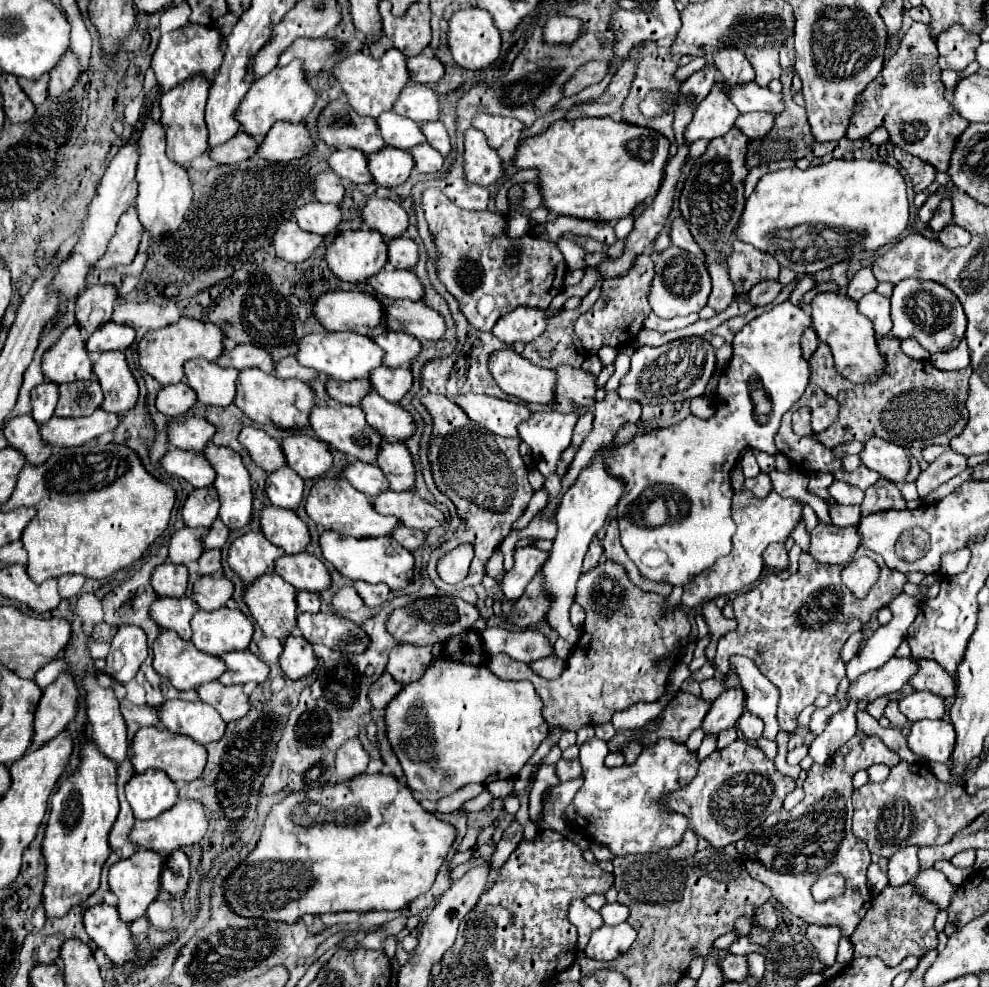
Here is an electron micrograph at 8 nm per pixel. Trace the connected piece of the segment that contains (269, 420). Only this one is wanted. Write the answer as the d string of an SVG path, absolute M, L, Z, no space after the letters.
M242 370L238 378L238 394L234 404L258 424L272 424L282 430L300 430L310 424L310 412L318 406L316 392L310 384L302 380L280 380L274 374L264 374L262 370Z

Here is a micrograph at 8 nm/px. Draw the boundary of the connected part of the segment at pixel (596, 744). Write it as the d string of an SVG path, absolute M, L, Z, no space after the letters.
M598 738L589 739L580 746L578 758L584 772L584 784L570 802L566 820L616 856L662 852L678 846L688 830L688 818L670 810L664 804L664 798L696 778L700 768L698 754L690 752L684 742L676 742L672 738L660 738L656 744L644 746L634 764L618 768L604 766L608 753L607 743Z

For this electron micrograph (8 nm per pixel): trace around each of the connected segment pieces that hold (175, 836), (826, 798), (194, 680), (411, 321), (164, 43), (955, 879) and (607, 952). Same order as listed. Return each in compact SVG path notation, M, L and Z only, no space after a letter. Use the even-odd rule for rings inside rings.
M178 800L176 806L172 806L170 810L162 812L152 820L136 820L130 838L138 844L138 848L170 854L174 848L198 844L206 832L208 832L208 816L204 812L204 804L198 800Z
M856 732L852 740L848 740L826 764L814 764L808 770L808 778L804 780L804 800L790 812L784 810L780 822L778 824L778 812L770 814L764 824L760 828L756 828L750 836L738 840L736 848L748 868L748 872L752 874L752 878L760 880L762 884L766 884L772 890L772 896L784 906L788 908L794 916L802 918L808 924L816 924L816 926L838 926L842 930L844 938L850 938L858 926L858 922L864 918L872 894L866 886L866 870L870 866L870 852L868 846L856 838L852 834L852 776L858 770L866 770L872 764L886 764L886 766L896 766L900 762L900 756L888 748L878 736L868 736L862 732ZM822 874L842 874L846 878L846 892L840 898L828 900L824 904L814 902L812 894L810 894L810 886L818 880L818 876Z
M162 630L160 636L156 638L152 650L154 650L154 670L162 678L168 678L176 690L192 690L192 688L198 688L206 682L214 682L228 670L220 658L200 652L192 642L182 640L172 630Z
M388 300L386 302L388 328L412 334L420 340L440 340L446 332L446 320L440 312L426 306L422 300Z
M188 24L184 28L164 34L152 58L152 70L156 74L156 80L162 86L162 92L168 92L194 76L204 76L208 82L214 82L214 78L220 72L222 58L224 58L222 44L224 40L220 38L220 30L216 26Z
M936 862L934 868L940 870L940 872L944 872L954 886L962 886L966 882L966 878L968 878L968 872L966 870L960 870L960 868L952 866L950 862Z
M622 922L618 926L602 926L592 934L584 954L592 960L612 962L614 958L624 954L634 940L636 940L636 930L632 930L628 922Z

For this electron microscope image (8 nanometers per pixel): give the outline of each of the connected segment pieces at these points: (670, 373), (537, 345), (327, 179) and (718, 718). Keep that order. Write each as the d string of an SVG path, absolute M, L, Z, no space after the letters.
M700 336L678 338L660 348L640 346L630 360L630 372L620 380L620 398L636 400L642 404L682 402L704 394L704 388L716 368L714 346Z
M584 304L576 310L562 310L556 318L556 322L552 322L552 326L548 326L546 334L528 342L522 356L526 360L530 360L536 366L542 368L558 368L562 364L568 364L572 368L580 368L582 362L586 360L588 352L584 350L584 346L580 344L580 340L574 334L574 322L578 320L578 316L584 312Z
M320 172L316 176L314 194L316 194L318 202L332 202L332 204L340 206L344 196L346 196L346 188L344 188L342 180L336 178L336 174L332 174L332 172Z
M740 686L724 690L714 700L712 710L706 714L706 718L702 722L704 732L712 734L712 732L722 732L726 728L736 726L738 718L744 712L744 704L746 704L746 694L744 694L744 690Z

